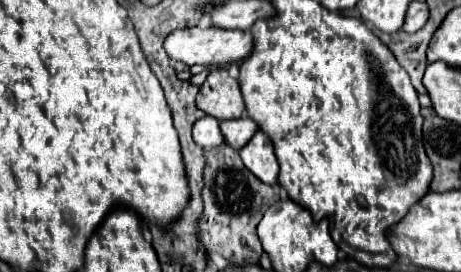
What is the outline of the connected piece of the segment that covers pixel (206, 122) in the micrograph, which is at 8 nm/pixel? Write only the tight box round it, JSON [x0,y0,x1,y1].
[193,115,225,149]

